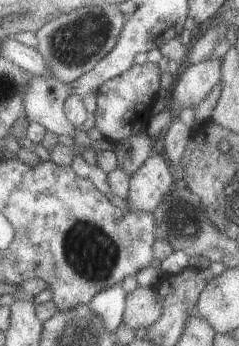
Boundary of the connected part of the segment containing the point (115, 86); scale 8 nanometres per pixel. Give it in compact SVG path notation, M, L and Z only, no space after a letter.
M156 63L135 64L128 72L110 79L99 88L95 127L101 131L105 140L116 143L141 132L147 132L149 115L160 96L158 91L162 88L161 73L161 69Z

